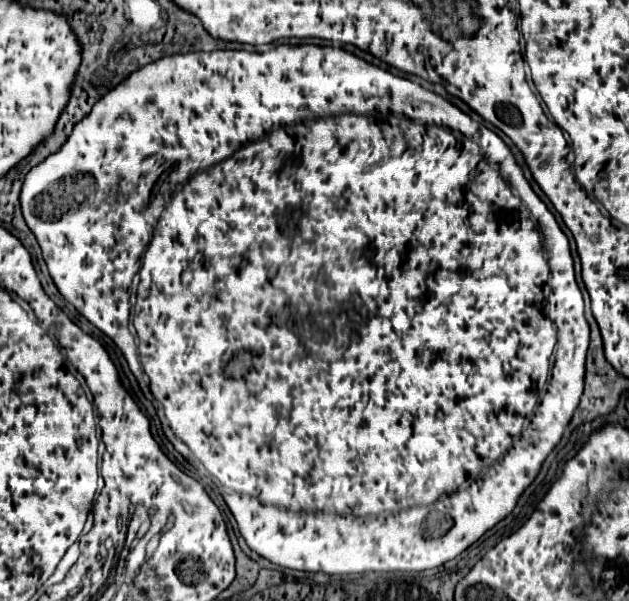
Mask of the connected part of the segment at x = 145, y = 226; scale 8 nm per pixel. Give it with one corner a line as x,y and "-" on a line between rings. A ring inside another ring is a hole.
260,45
253,50
226,49
225,51
211,51
211,53
187,53
187,55
171,55
171,57
163,57
159,61
153,61
151,65
145,65
143,69
137,69
135,73
131,73
115,89
111,89
107,95
103,95
93,105
91,113
87,117
83,117
73,127
71,135
61,145
61,149
51,153
45,161
35,165
27,173
23,187
21,187
19,203
21,203
25,223
33,231
33,235
37,237
37,243
43,251
43,259
47,263
49,275
53,277
53,283
57,285
59,293
85,319
89,319
99,331
103,331
107,337
111,337
117,343
117,347
123,351
125,359
131,365
131,369
133,369
131,372
138,380
143,393
155,401
167,439
175,445
175,449
187,459
189,464
198,470
200,475
209,477
210,482
218,485
225,503
229,505
231,513
237,519
239,531
245,537
247,545
255,553
259,553
261,557
273,561
275,565
291,567
291,569
299,569
299,571
323,571
329,575
343,575
343,573
363,573
363,571
423,571
423,569
439,567
449,559
455,559
469,545
473,545
485,531
489,531
493,525
497,525
501,519
505,519
513,511
519,495
525,491
527,485
531,485
531,481
537,477
537,473
541,469
541,463
553,451
553,447
559,443
559,439
565,431
565,425
569,423
569,419
573,417
573,411
577,409
577,405
581,401
583,377
585,377
585,353
587,353
587,345
589,345
589,325
587,325
585,315
583,315
583,297
581,297
581,291
579,291
577,281
575,281
569,241
567,241
565,233
559,229
553,213
545,207
545,203
535,195
535,191
531,189
527,179
523,177
523,171
515,163
511,149
503,143
503,139
495,131
473,121
469,115
465,115
461,109
457,109
445,97
441,97
433,91
427,91
409,79
397,77
397,75
393,75
393,73
389,73
377,65
371,65
371,63
367,63
367,61
363,61
363,59
359,59
359,57
351,55
349,51
343,51
339,47
-
135,273
139,273
139,277
141,277
141,283
137,287
137,303
135,303
135,311
133,311
133,325
135,325
137,337
139,337
139,353
137,353
135,339
133,339
131,331
127,329
129,327
129,313
131,313
131,281
133,281
-
553,349
555,349
555,363
553,363
553,369
549,375
549,357
551,357
-
143,371
147,373
147,377
151,381
153,395
163,403
163,409
165,409
165,415
167,415
171,427
163,419
165,415
163,415
161,403
150,394
149,385
143,380

